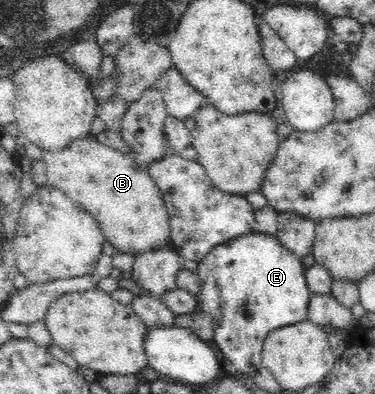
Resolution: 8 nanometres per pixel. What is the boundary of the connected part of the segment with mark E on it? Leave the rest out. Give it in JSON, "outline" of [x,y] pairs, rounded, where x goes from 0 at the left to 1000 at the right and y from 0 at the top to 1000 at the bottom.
{"outline":[[[675,586],[664,594],[645,594],[621,609],[608,609],[605,614],[589,617],[587,622],[571,624],[568,635],[552,642],[528,670],[525,695],[533,706],[533,739],[525,751],[531,789],[541,792],[547,799],[563,807],[563,822],[571,832],[568,863],[579,871],[589,891],[597,896],[600,909],[616,914],[616,921],[627,926],[627,934],[637,937],[637,949],[664,952],[664,957],[677,959],[677,949],[685,937],[699,929],[699,878],[704,863],[739,835],[757,832],[760,827],[787,825],[808,815],[821,815],[821,787],[824,782],[824,756],[835,746],[824,739],[819,728],[819,708],[813,706],[816,678],[808,673],[808,662],[792,647],[776,642],[755,624],[736,599],[723,594],[696,591],[696,586]]]}

